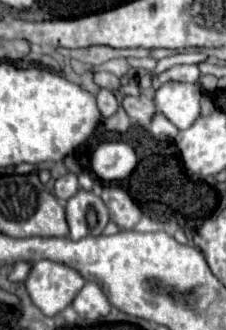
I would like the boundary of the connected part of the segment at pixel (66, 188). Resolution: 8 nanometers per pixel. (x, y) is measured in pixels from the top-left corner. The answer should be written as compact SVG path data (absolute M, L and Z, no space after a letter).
M68 173L60 179L56 179L56 185L54 185L54 195L60 199L60 201L68 201L70 197L74 197L78 193L80 185L78 185L78 177Z

